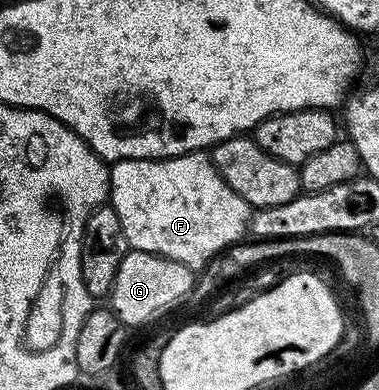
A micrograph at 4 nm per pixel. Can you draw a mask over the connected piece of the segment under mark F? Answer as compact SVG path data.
M205 151L174 158L126 158L113 163L108 198L130 249L163 255L195 272L226 247L239 243L252 217L251 206L224 183Z

